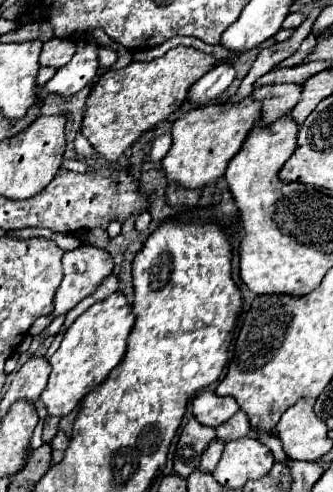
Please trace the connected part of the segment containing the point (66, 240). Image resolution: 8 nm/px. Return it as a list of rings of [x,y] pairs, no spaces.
[[[37,229],[37,235],[53,239],[63,251],[69,251],[69,249],[75,249],[75,247],[81,245],[81,241],[77,237],[73,237],[73,235],[59,235],[59,233],[53,233],[49,229]]]

